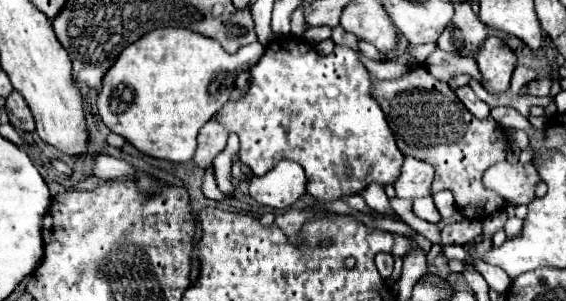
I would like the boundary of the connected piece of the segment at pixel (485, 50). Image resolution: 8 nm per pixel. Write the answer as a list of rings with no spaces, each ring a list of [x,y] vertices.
[[[489,36],[477,56],[479,70],[483,74],[483,86],[491,94],[505,92],[511,82],[517,58],[513,50],[499,36]]]

